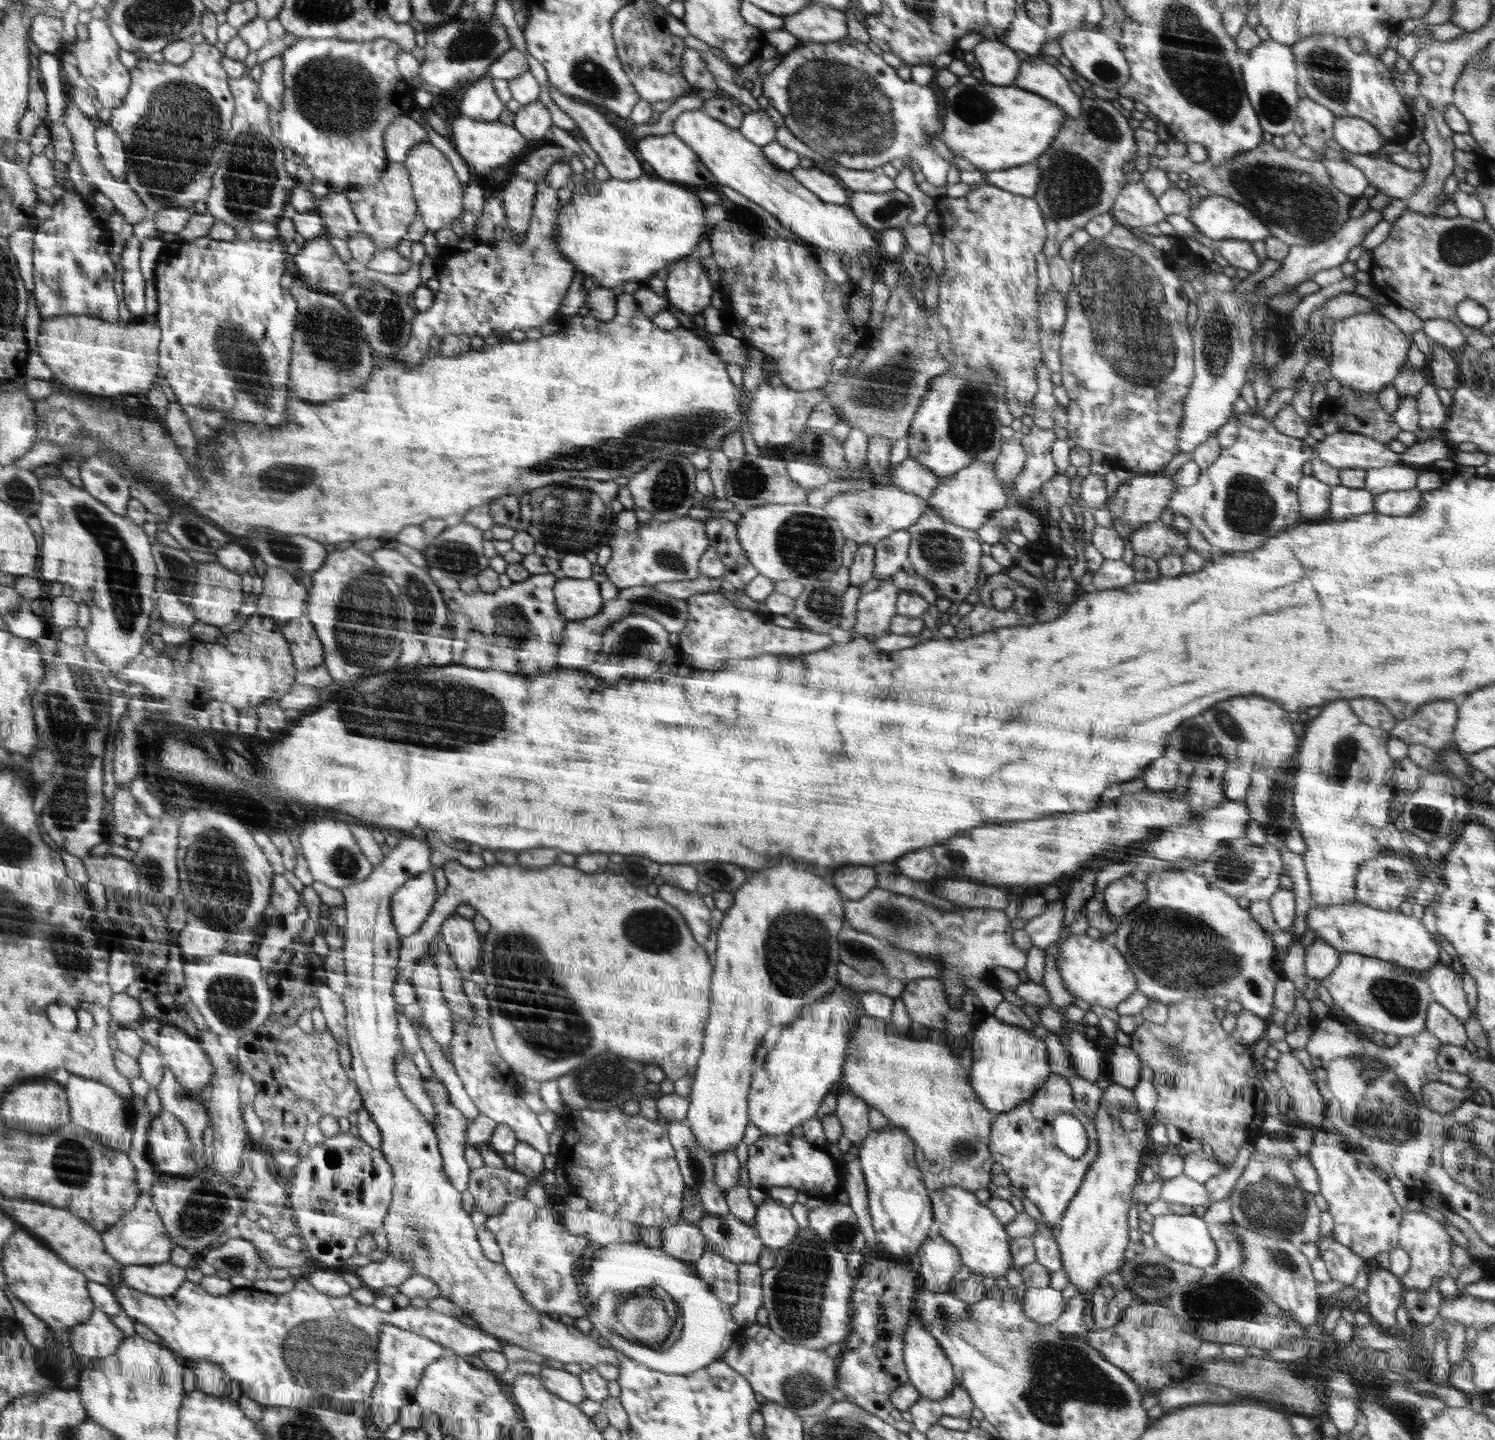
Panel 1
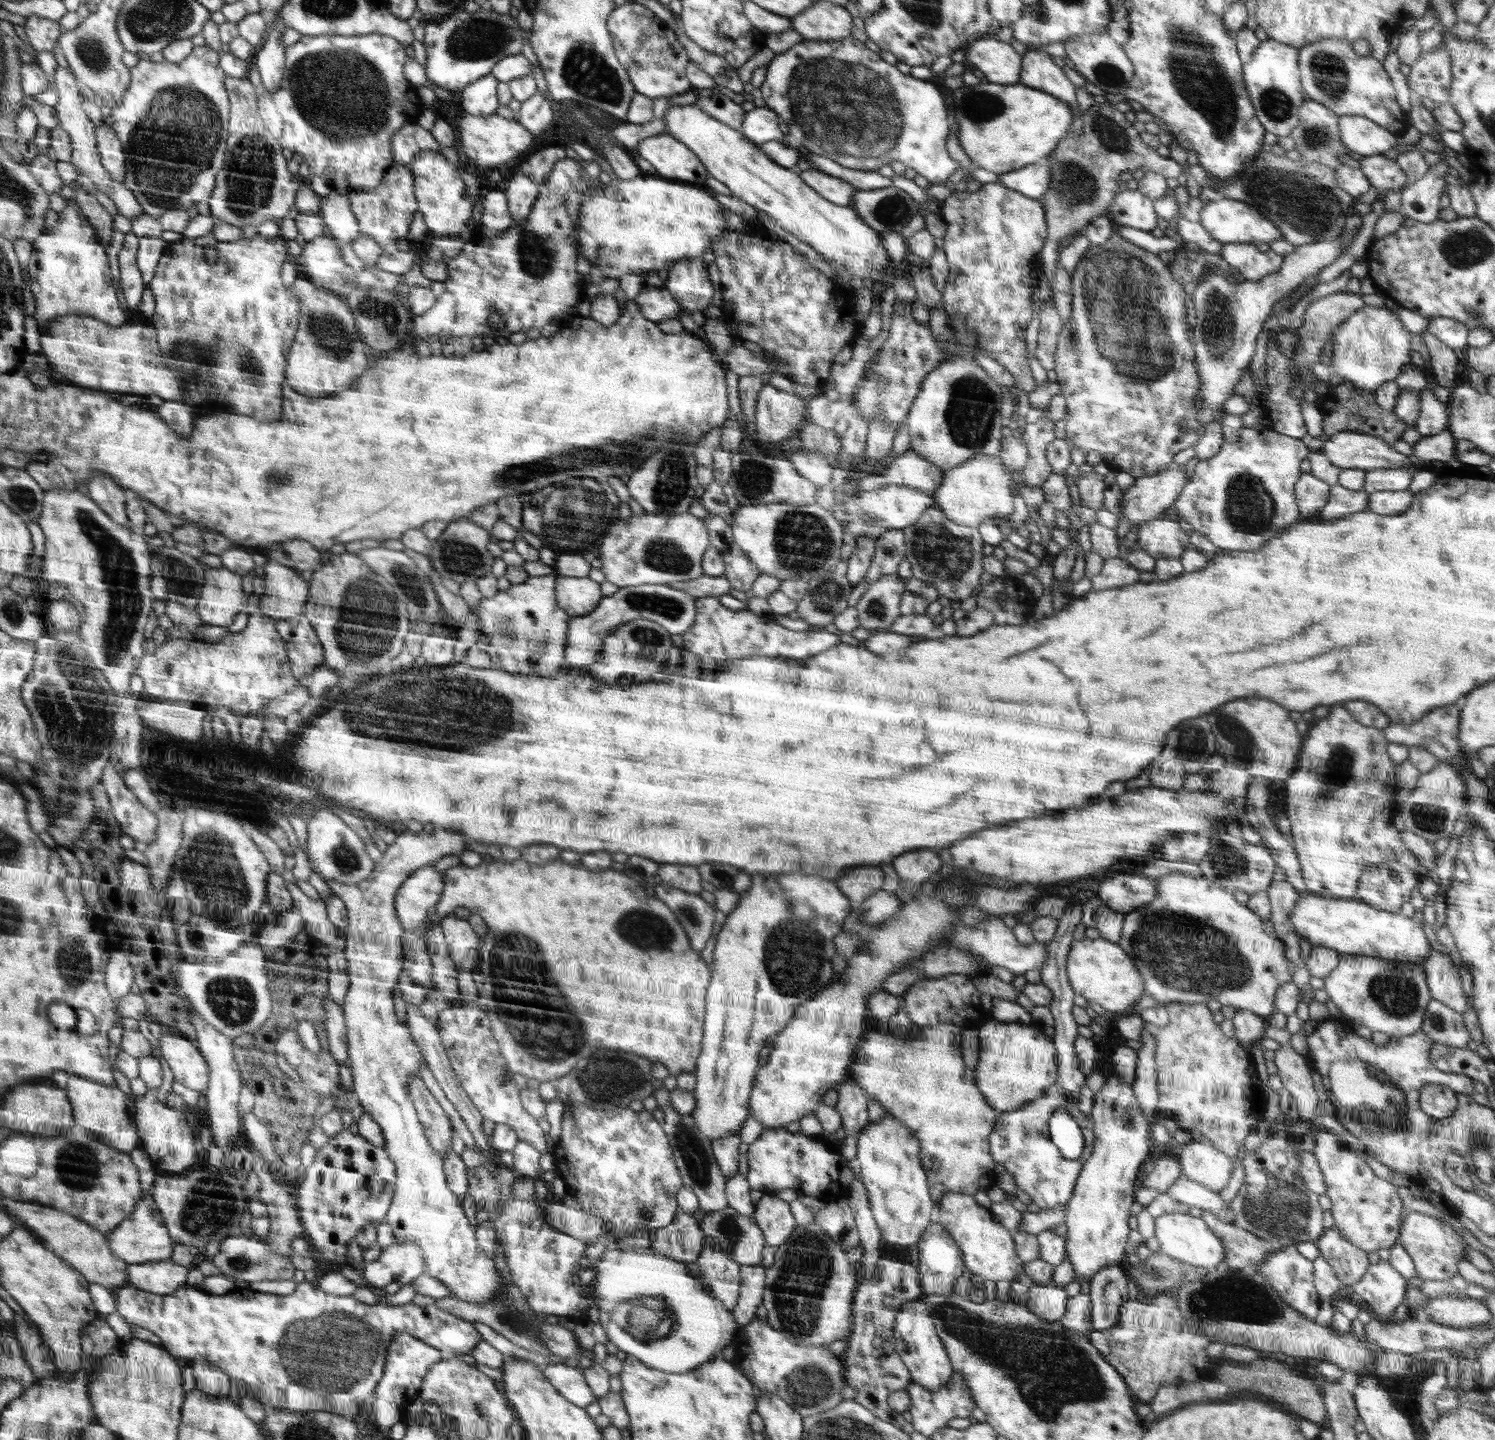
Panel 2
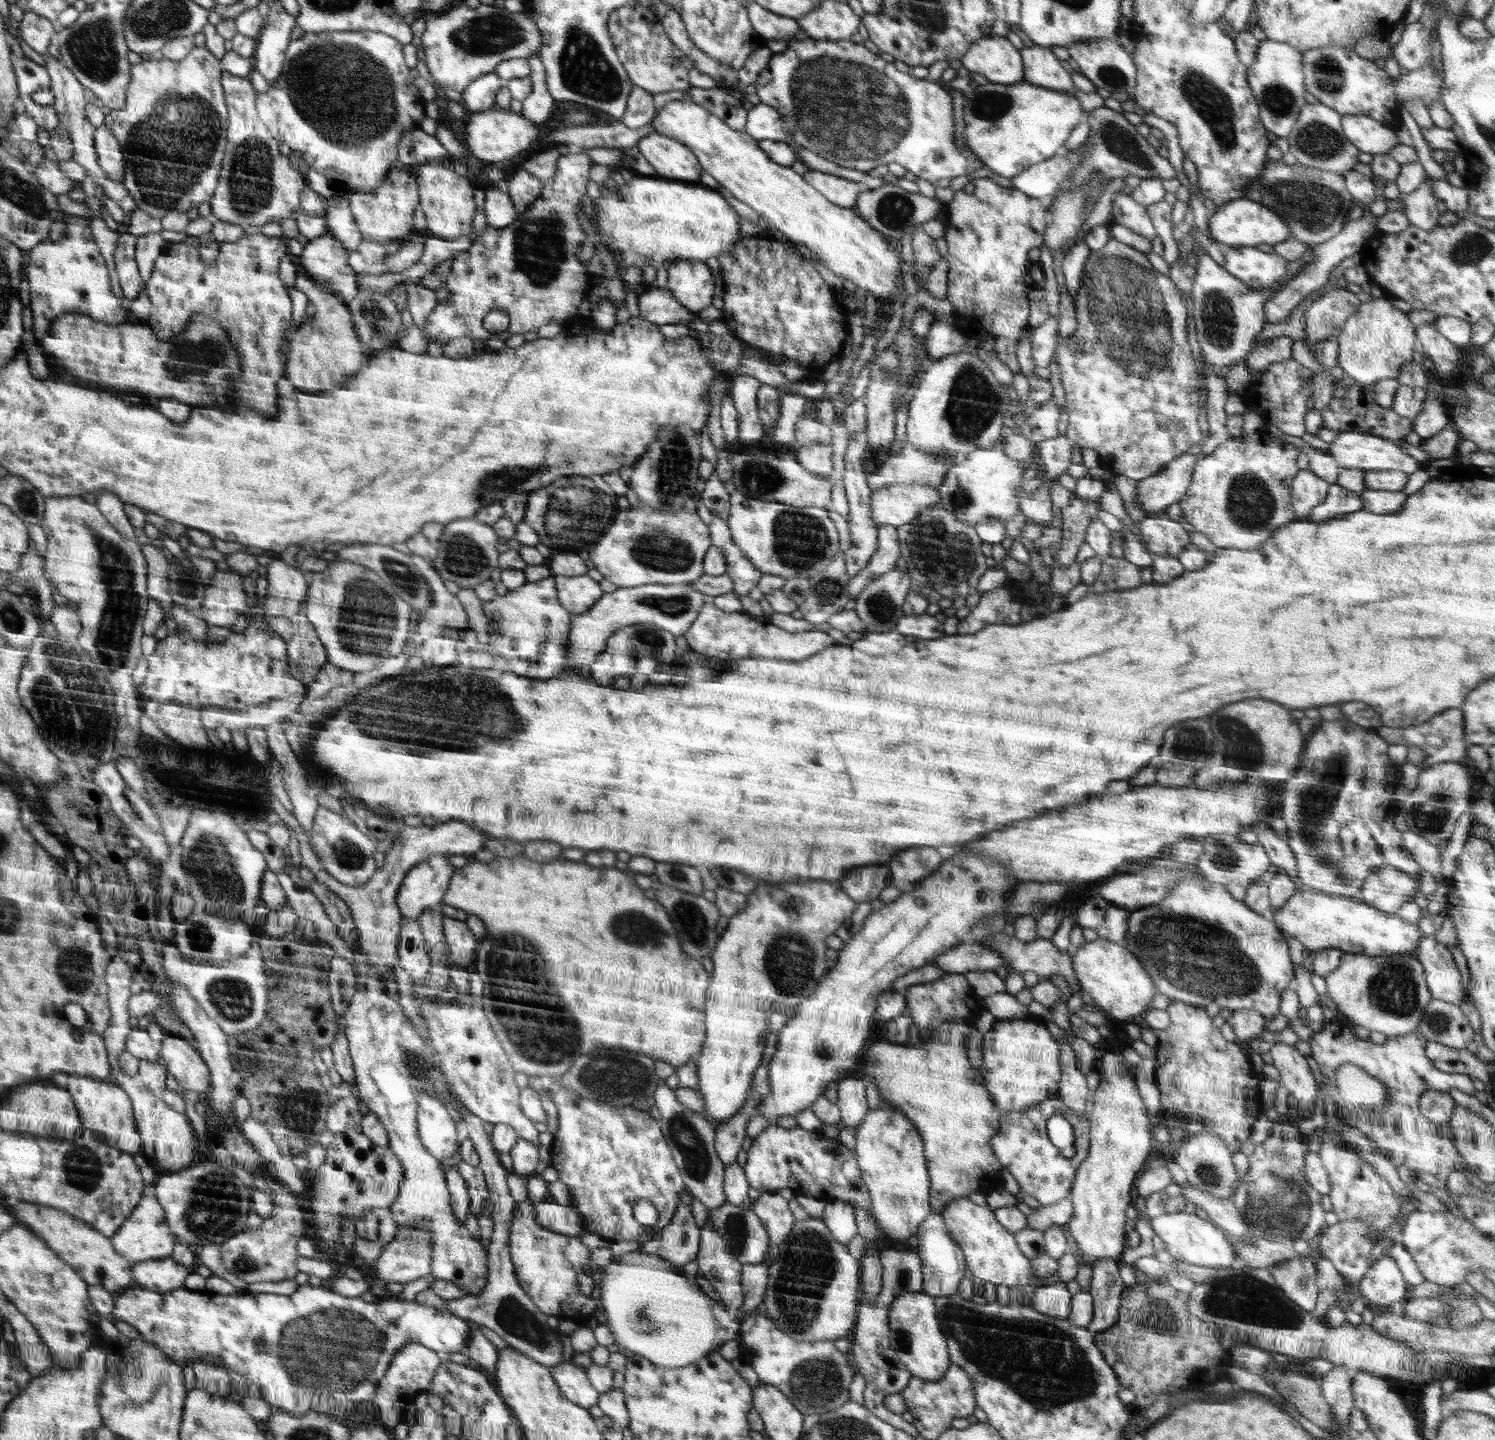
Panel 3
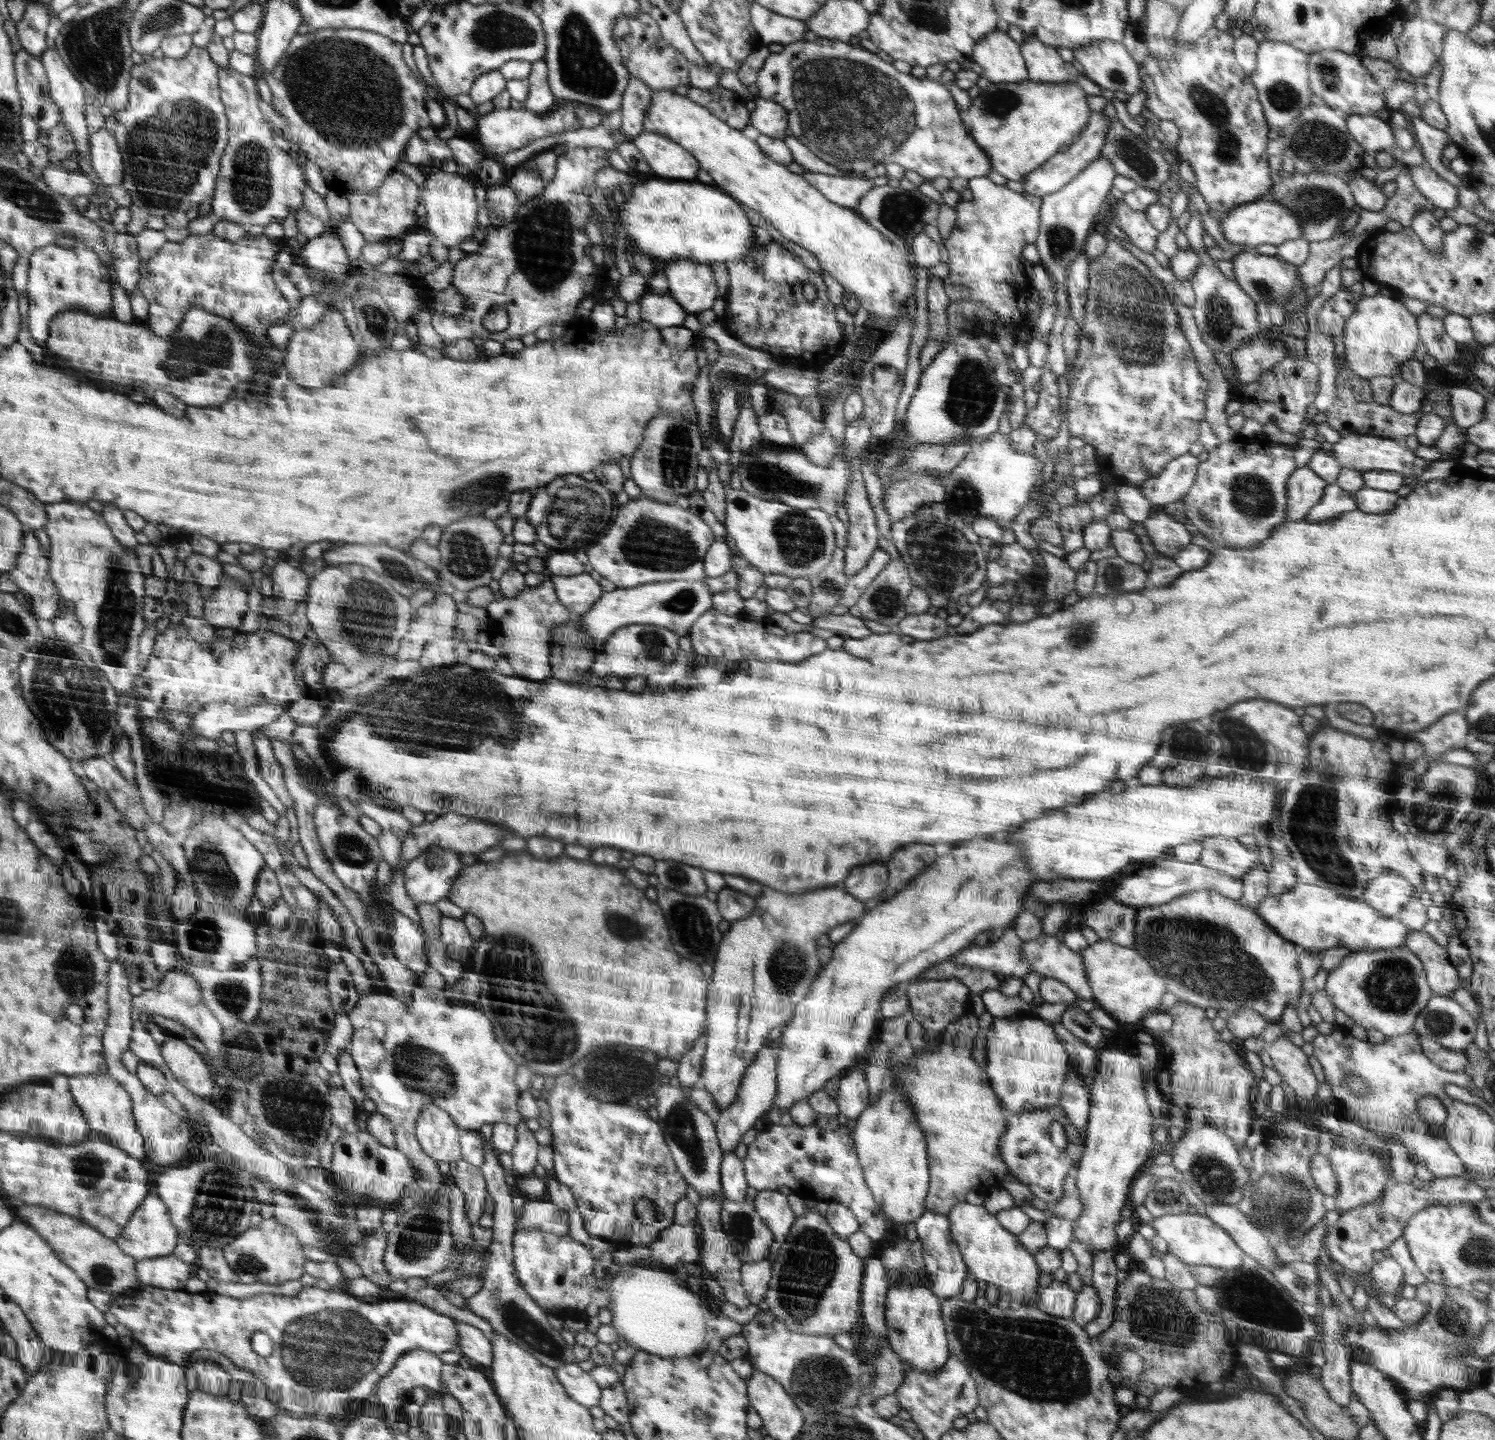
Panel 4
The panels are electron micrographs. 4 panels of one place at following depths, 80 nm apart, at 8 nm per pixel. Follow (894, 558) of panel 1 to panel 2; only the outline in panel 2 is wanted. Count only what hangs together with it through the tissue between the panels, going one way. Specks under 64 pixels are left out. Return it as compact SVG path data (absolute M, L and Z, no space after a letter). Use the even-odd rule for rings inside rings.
M887 530L881 537L875 540L875 553L865 572L863 581L874 582L882 575L894 574L897 572L898 564L905 557L904 538L901 531L895 533Z

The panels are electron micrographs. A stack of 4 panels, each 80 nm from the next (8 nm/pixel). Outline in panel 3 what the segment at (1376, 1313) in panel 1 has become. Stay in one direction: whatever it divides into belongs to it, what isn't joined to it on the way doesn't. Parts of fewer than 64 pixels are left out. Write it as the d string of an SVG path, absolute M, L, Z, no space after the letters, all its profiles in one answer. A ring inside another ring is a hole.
M1384 1256L1373 1261L1362 1281L1351 1290L1368 1303L1375 1303L1379 1311L1390 1311L1392 1303L1409 1297L1409 1289L1394 1259Z

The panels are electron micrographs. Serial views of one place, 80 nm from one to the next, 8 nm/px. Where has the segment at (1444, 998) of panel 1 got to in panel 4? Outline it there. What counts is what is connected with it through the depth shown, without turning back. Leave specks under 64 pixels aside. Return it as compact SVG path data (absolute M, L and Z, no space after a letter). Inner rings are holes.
M1423 930L1410 932L1405 948L1420 959L1433 994L1451 997L1451 992L1459 988L1460 977L1448 958L1447 948L1437 944Z

